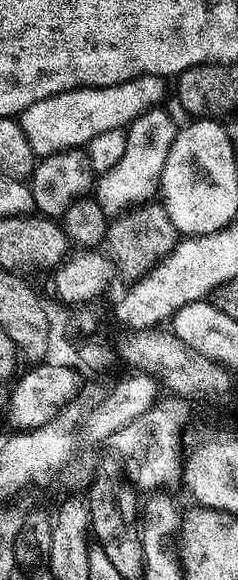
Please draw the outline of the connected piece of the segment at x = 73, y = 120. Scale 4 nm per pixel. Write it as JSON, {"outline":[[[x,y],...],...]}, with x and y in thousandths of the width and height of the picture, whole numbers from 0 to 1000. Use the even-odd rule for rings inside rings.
{"outline":[[[576,131],[538,141],[433,152],[324,152],[134,176],[84,195],[84,212],[147,271],[214,269],[282,255],[340,257],[437,224],[529,221],[622,190],[668,184],[697,166],[702,140],[676,131]]]}

